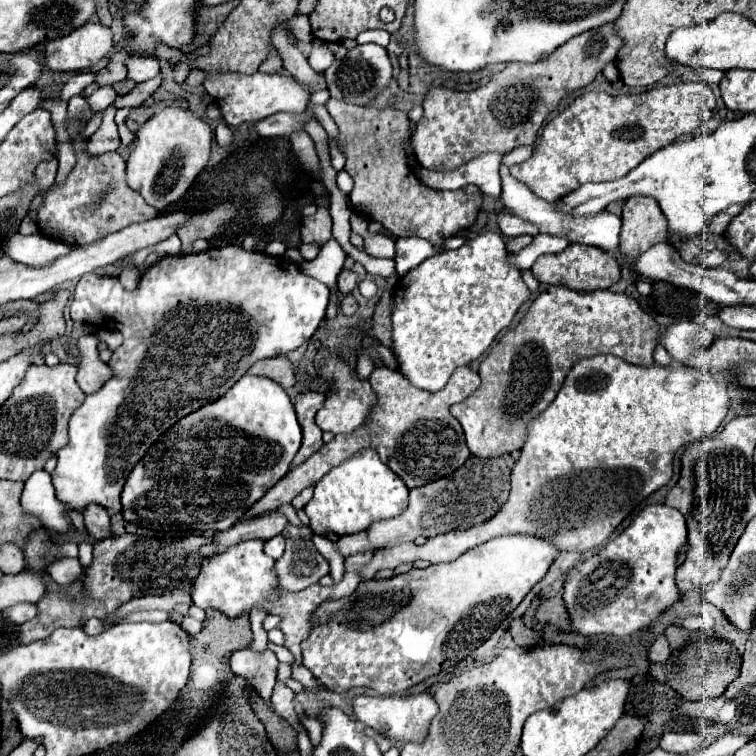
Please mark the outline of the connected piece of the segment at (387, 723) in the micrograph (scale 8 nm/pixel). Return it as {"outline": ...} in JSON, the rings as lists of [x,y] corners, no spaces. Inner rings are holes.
{"outline":[[[428,692],[406,696],[406,698],[404,696],[356,696],[354,698],[356,720],[394,740],[396,748],[402,748],[408,742],[424,742],[428,724],[436,716],[436,712],[438,712],[438,704]]]}

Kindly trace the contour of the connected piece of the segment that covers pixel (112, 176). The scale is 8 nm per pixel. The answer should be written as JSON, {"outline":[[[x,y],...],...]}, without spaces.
{"outline":[[[72,140],[72,144],[76,148],[78,162],[72,168],[72,172],[68,174],[68,180],[62,186],[54,186],[54,188],[50,188],[46,192],[40,192],[40,194],[44,194],[44,204],[38,210],[38,224],[40,224],[38,228],[40,228],[42,234],[46,234],[48,238],[54,238],[54,240],[62,240],[62,242],[66,242],[70,246],[80,246],[80,244],[92,244],[92,242],[104,238],[110,232],[126,228],[132,222],[144,222],[144,220],[152,220],[152,218],[158,216],[156,208],[148,206],[144,202],[144,198],[140,198],[138,192],[128,188],[128,184],[126,184],[126,162],[124,162],[124,158],[120,154],[108,152],[108,154],[92,158],[92,156],[88,156],[84,152],[86,140]]]}

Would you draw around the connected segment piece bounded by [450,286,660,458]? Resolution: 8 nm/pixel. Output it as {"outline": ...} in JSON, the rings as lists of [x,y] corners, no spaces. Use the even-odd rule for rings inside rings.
{"outline":[[[550,286],[538,294],[538,298],[530,304],[530,310],[520,320],[520,324],[506,332],[498,344],[490,350],[490,354],[480,364],[480,388],[470,394],[464,402],[454,404],[450,408],[452,416],[462,424],[468,448],[478,458],[496,458],[508,454],[512,450],[520,450],[526,438],[526,424],[538,416],[558,394],[566,374],[570,368],[582,360],[596,354],[612,354],[636,366],[652,366],[654,348],[658,344],[660,326],[654,320],[654,340],[652,340],[652,316],[642,310],[636,298],[626,294],[616,294],[610,290],[594,290],[594,292],[578,292],[566,286]]]}

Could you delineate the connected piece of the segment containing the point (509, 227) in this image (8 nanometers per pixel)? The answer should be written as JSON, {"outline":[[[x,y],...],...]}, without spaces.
{"outline":[[[498,214],[498,226],[502,230],[504,236],[514,238],[514,236],[522,236],[522,234],[536,234],[536,226],[528,224],[528,220],[520,220],[518,216],[512,214]]]}

